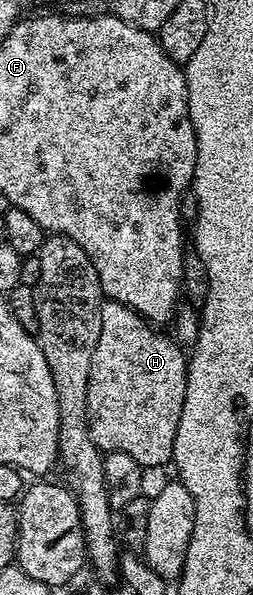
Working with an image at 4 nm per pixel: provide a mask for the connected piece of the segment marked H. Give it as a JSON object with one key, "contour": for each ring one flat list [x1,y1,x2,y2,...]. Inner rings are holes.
{"contour":[[106,300,101,306,101,330,99,331,99,343,95,343,95,355,91,355,91,379,87,383,87,415,89,416,89,430,91,439,96,443,102,454,122,453,131,455,135,463,142,465,168,466,173,460,173,448,175,447,175,431,179,427,179,415,183,411,185,400,185,384,187,383,186,354,181,354,181,349,169,337,164,337,164,332,158,331,150,325,144,317,140,317,134,309,128,305,121,305,117,301]]}

